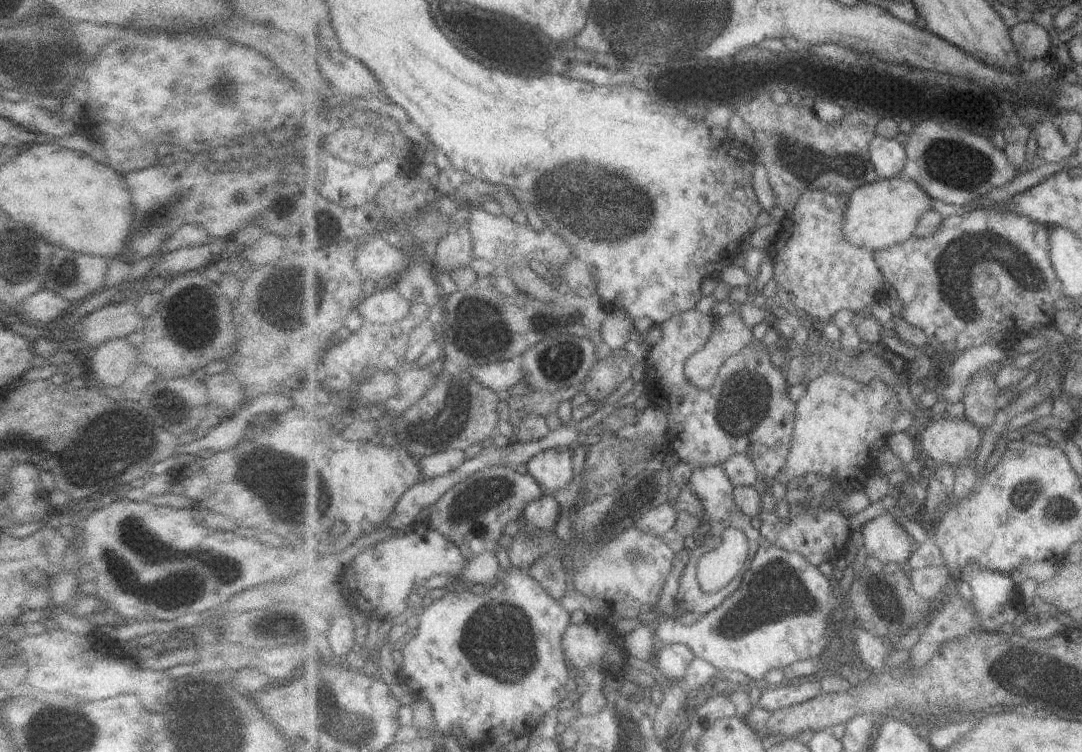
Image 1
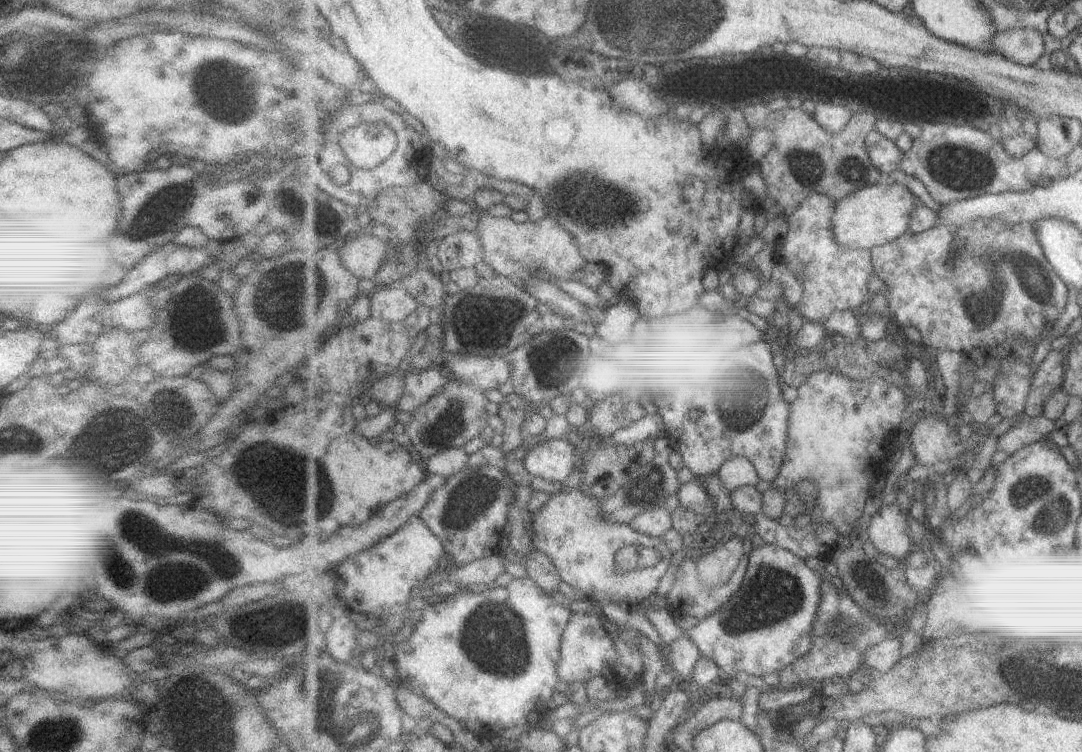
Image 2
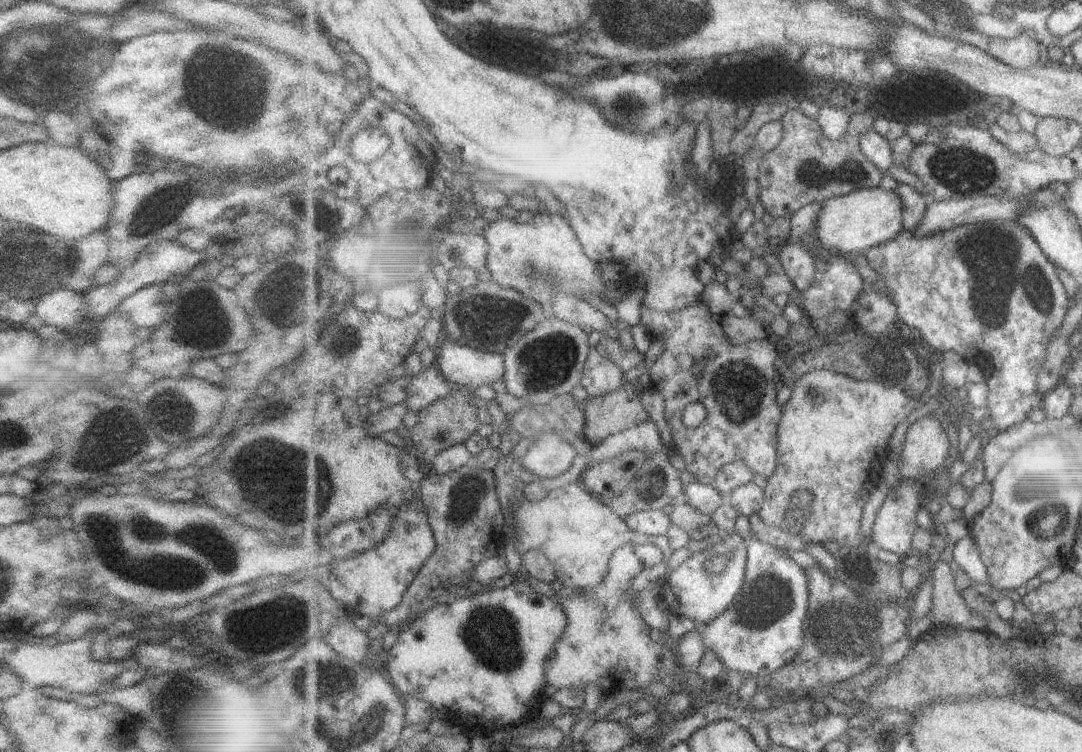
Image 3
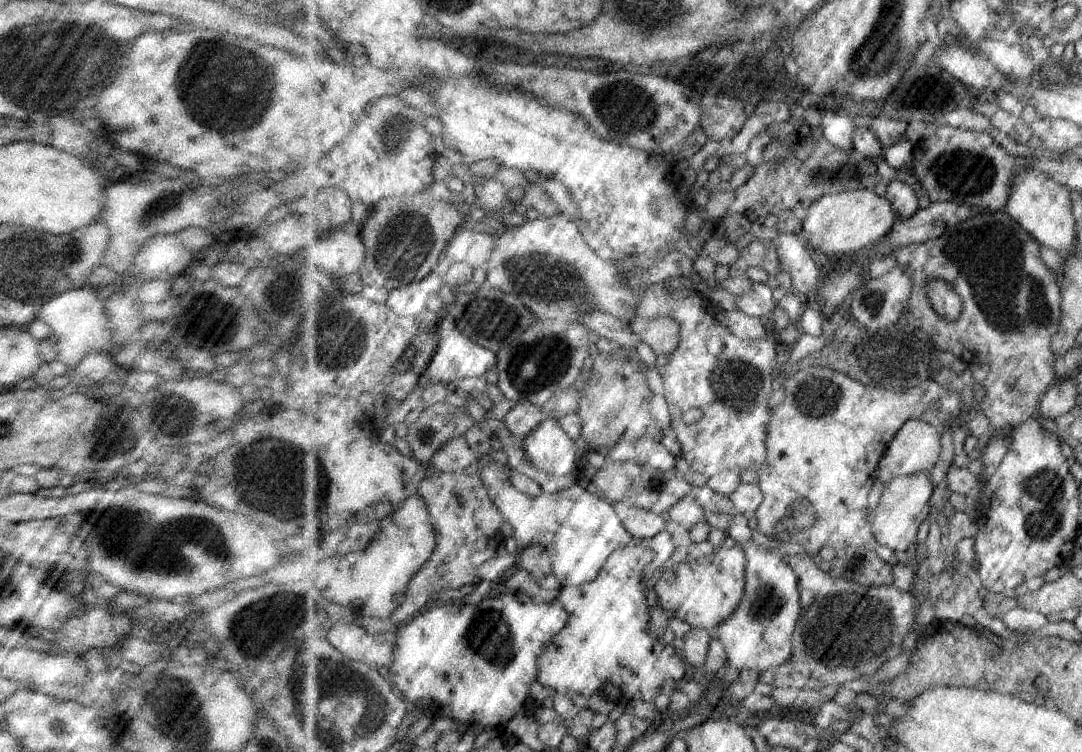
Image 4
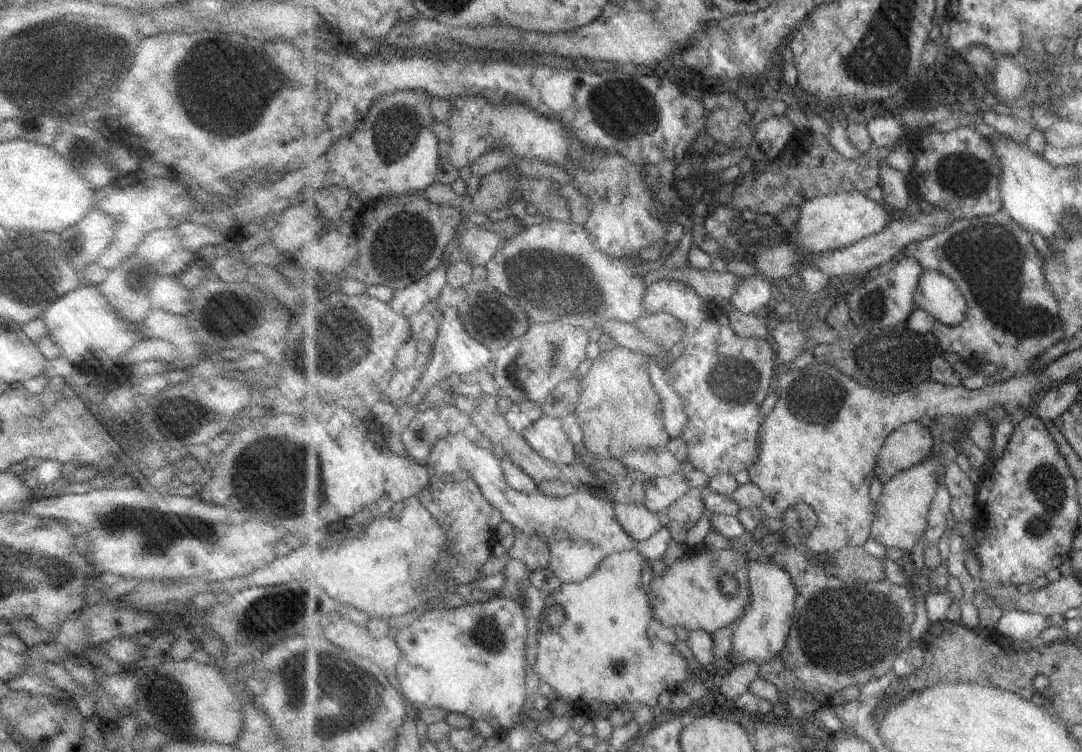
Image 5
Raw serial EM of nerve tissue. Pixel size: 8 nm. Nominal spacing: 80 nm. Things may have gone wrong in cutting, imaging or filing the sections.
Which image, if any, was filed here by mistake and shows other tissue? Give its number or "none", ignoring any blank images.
none

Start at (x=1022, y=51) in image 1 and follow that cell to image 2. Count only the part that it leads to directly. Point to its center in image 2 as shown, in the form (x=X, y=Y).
(x=1025, y=47)

